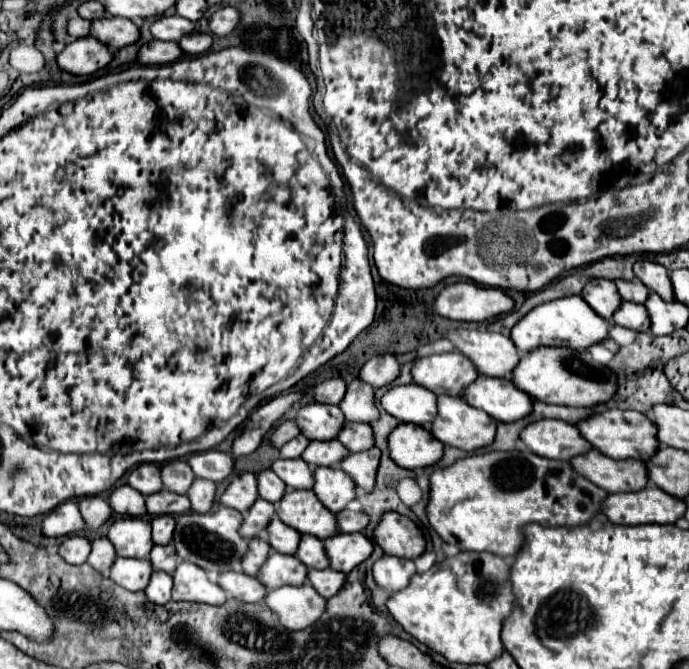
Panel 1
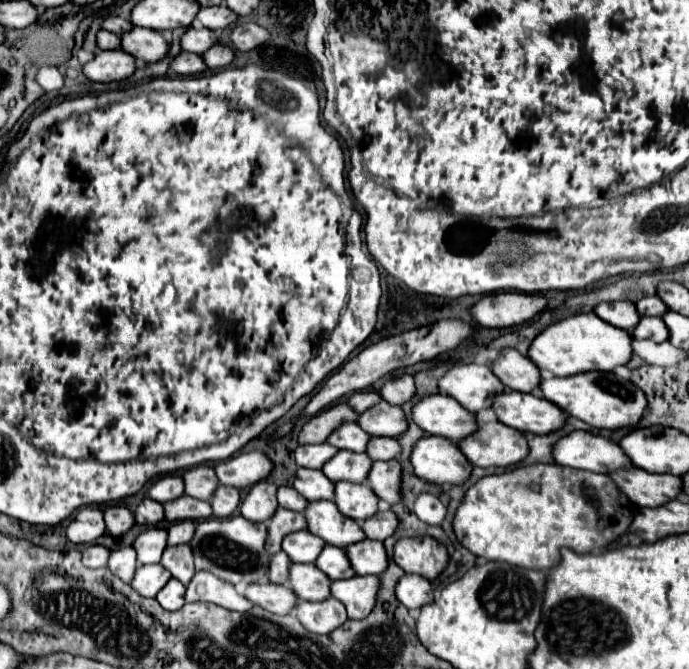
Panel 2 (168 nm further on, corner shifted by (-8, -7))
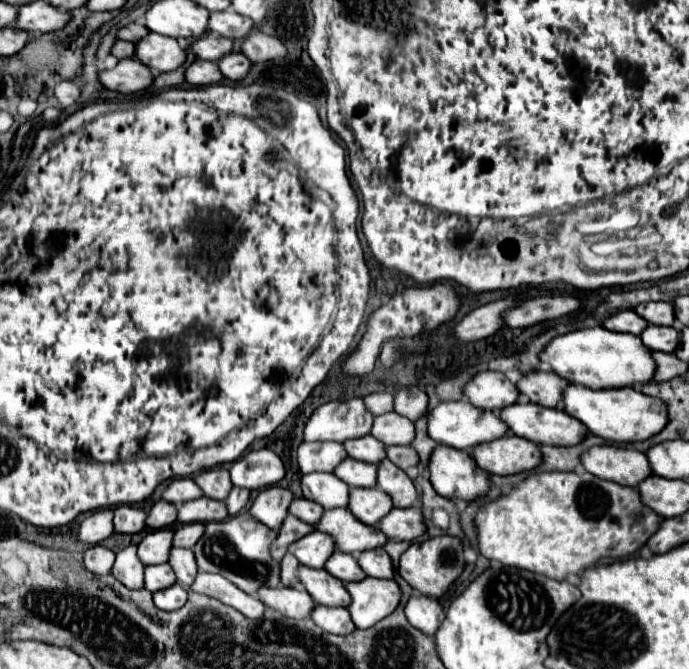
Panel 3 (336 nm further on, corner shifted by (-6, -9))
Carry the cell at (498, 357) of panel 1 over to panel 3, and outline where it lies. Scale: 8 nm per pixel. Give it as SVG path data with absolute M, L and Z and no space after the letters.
M528 371L516 383L518 391L528 397L532 403L542 407L558 407L562 399L562 389L566 387L566 379L550 373L550 371Z

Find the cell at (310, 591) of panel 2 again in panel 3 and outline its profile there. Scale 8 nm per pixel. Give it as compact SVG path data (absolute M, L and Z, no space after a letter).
M300 565L298 579L302 587L310 593L316 605L328 605L328 607L348 607L350 597L346 595L344 583L332 577L326 569L312 569Z

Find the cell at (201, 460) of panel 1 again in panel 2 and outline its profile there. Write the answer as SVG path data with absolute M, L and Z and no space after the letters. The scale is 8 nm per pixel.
M250 451L250 453L234 455L228 461L220 461L214 465L214 469L222 485L246 489L266 479L272 473L274 463L264 453Z

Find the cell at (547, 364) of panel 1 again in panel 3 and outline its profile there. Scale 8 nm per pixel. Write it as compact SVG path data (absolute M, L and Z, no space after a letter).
M570 383L562 395L562 407L568 415L576 417L586 429L598 437L616 441L616 443L634 443L644 441L666 425L666 405L660 399L648 397L634 387L618 387L618 389L590 389L584 385Z

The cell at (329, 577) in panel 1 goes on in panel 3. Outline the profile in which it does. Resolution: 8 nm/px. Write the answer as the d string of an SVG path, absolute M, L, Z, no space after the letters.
M372 579L344 583L352 601L348 611L358 629L376 625L382 617L390 615L400 599L400 589L394 579Z

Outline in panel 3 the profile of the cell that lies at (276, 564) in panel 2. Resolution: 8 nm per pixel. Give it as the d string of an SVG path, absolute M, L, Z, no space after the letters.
M290 553L284 555L284 559L280 561L280 581L282 585L286 587L298 587L298 577L296 577L296 571L298 571L298 559Z

